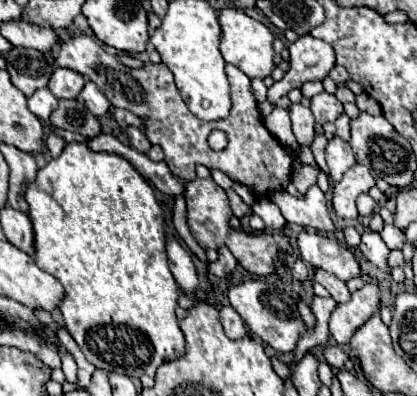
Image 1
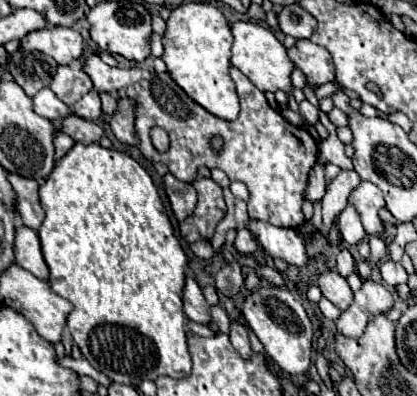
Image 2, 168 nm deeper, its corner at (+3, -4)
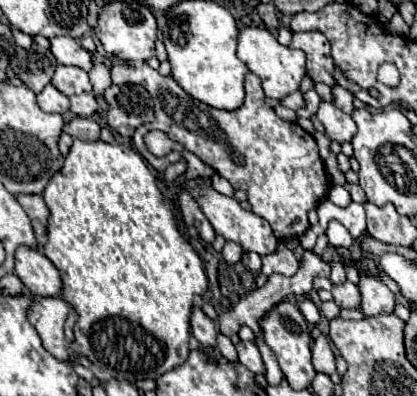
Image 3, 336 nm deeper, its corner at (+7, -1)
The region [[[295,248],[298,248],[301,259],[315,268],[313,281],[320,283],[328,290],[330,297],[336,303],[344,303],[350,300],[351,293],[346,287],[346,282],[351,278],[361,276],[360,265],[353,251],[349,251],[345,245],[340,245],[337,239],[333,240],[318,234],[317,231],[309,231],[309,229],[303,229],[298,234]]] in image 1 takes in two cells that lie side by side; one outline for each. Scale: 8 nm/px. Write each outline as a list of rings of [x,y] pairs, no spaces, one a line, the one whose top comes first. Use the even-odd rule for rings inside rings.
[[[303,229],[296,238],[295,248],[298,248],[305,263],[336,275],[343,282],[361,276],[360,265],[353,251],[349,251],[345,245],[340,245],[337,239],[333,240],[318,234],[317,231]]]
[[[315,269],[313,277],[313,281],[320,283],[326,290],[328,290],[330,297],[332,297],[336,303],[344,303],[350,300],[351,293],[346,287],[346,282],[337,278],[336,275],[329,274],[321,269]]]

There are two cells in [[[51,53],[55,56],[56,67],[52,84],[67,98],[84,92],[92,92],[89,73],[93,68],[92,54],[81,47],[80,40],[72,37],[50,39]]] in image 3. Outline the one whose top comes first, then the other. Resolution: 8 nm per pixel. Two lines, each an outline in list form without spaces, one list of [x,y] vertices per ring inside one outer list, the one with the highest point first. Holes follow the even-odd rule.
[[[55,37],[50,39],[51,53],[55,56],[58,65],[68,65],[79,67],[86,73],[93,68],[92,54],[81,47],[80,40],[72,39],[72,37]]]
[[[58,65],[52,78],[52,84],[67,98],[84,92],[92,92],[89,74],[79,67]]]

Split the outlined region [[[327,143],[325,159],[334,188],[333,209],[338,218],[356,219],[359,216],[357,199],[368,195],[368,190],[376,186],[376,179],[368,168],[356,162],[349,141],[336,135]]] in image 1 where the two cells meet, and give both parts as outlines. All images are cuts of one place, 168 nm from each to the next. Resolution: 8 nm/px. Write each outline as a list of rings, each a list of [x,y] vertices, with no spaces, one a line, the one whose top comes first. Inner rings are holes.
[[[335,136],[327,142],[325,149],[325,159],[330,170],[329,179],[332,185],[336,185],[342,180],[346,171],[357,164],[349,141],[345,141]]]
[[[357,163],[346,171],[342,180],[332,185],[334,194],[331,203],[338,218],[358,218],[357,199],[361,195],[368,195],[368,190],[373,186],[376,186],[376,179],[362,164]]]

